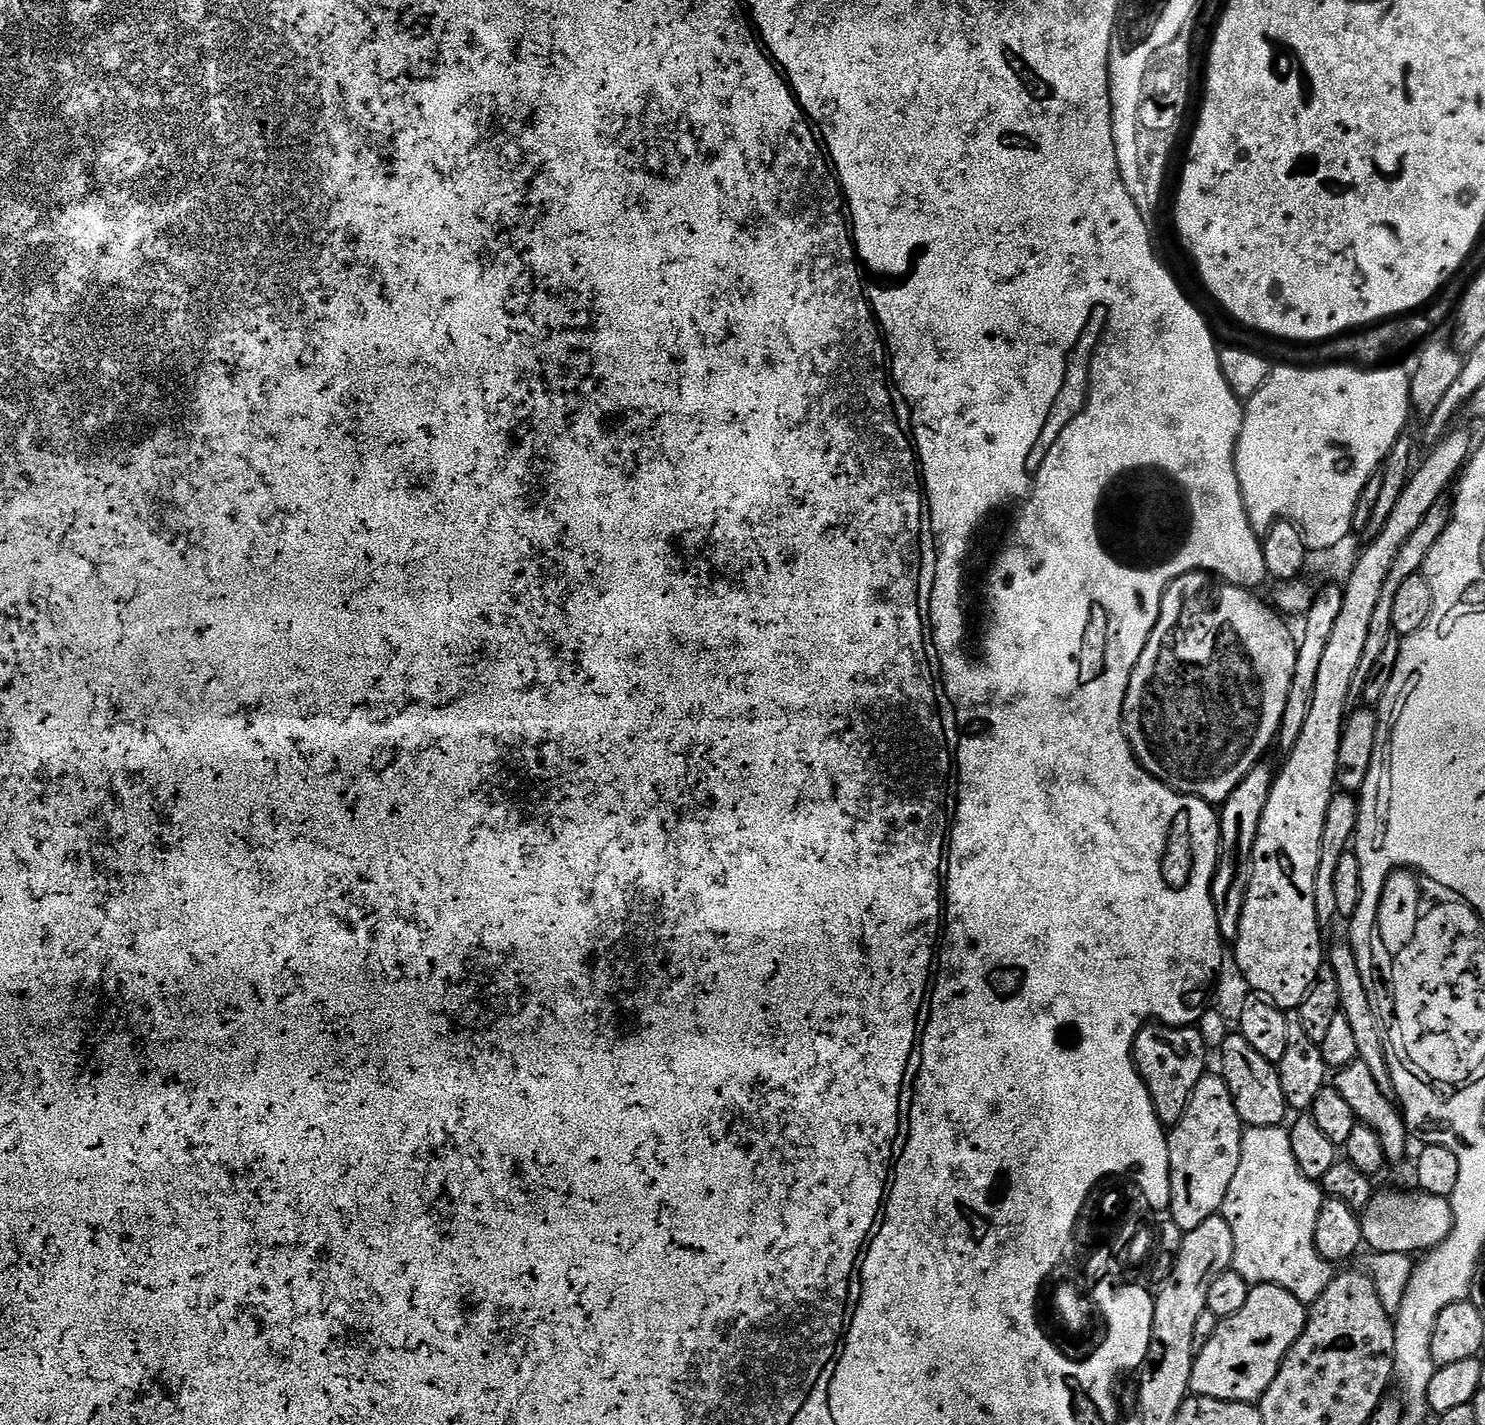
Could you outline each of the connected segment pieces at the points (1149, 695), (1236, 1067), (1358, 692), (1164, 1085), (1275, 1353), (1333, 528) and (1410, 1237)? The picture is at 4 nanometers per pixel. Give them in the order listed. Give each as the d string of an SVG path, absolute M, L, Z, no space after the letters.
M1187 572L1185 576L1179 576L1176 581L1169 586L1164 592L1164 601L1160 607L1160 617L1158 622L1154 626L1154 630L1150 634L1150 638L1146 642L1146 650L1142 650L1142 658L1138 658L1138 666L1134 666L1134 674L1130 678L1130 686L1128 687L1128 693L1124 699L1124 732L1128 736L1128 741L1132 747L1132 752L1140 761L1142 767L1149 772L1154 778L1158 778L1164 784L1169 784L1171 788L1176 789L1181 794L1187 794L1190 796L1196 796L1199 800L1204 800L1208 804L1213 806L1223 805L1226 798L1230 798L1230 794L1234 794L1234 786L1238 786L1238 782L1242 782L1242 778L1246 778L1246 774L1250 774L1250 770L1258 763L1261 763L1265 759L1264 756L1268 752L1268 747L1273 747L1274 741L1280 735L1280 723L1282 722L1282 714L1286 711L1286 702L1290 698L1290 682L1294 682L1294 666L1296 665L1296 645L1298 643L1297 637L1292 637L1292 632L1288 629L1288 624L1283 615L1275 607L1263 604L1262 601L1256 597L1255 591L1239 588L1236 584L1229 584L1227 582L1221 583L1220 589L1213 594L1208 600L1208 580L1210 581L1209 573L1207 572Z
M1239 1034L1228 1035L1218 1050L1218 1056L1219 1075L1223 1076L1226 1086L1230 1086L1234 1110L1238 1110L1241 1124L1249 1128L1281 1127L1289 1119L1290 1109L1286 1094L1282 1094L1279 1067L1262 1058L1262 1054L1258 1054L1258 1050L1254 1050L1254 1046L1250 1046L1250 1042L1246 1042L1246 1038Z
M1445 498L1434 502L1434 506L1430 506L1430 510L1426 513L1426 518L1422 518L1422 526L1418 526L1418 530L1414 530L1414 534L1410 534L1410 538L1406 538L1406 546L1402 546L1402 550L1398 550L1398 558L1394 558L1394 566L1390 566L1390 575L1386 578L1386 586L1382 586L1382 598L1378 598L1378 607L1374 609L1374 619L1370 622L1370 635L1366 638L1366 650L1362 650L1362 662L1358 662L1358 674L1354 674L1354 682L1350 686L1350 701L1356 702L1361 699L1370 674L1377 671L1382 654L1386 650L1386 642L1394 639L1392 630L1394 598L1398 595L1402 582L1406 582L1406 578L1417 575L1427 565L1430 550L1434 550L1434 546L1438 542L1438 538L1442 538L1446 526L1450 526L1453 511L1454 504L1451 499Z
M1149 1022L1140 1029L1132 1047L1132 1058L1136 1062L1136 1069L1148 1088L1150 1098L1154 1102L1154 1110L1158 1114L1160 1123L1165 1126L1176 1124L1186 1114L1186 1106L1194 1094L1194 1086L1209 1071L1208 1056L1210 1049L1202 1042L1202 1034L1196 1026L1173 1026L1159 1022Z
M1273 1284L1249 1287L1246 1306L1242 1306L1238 1314L1221 1319L1213 1337L1196 1354L1193 1372L1190 1374L1191 1391L1206 1398L1255 1405L1264 1397L1266 1390L1270 1390L1270 1382L1274 1382L1286 1354L1292 1349L1294 1342L1298 1342L1307 1321L1308 1308L1298 1298L1294 1298L1290 1290L1282 1290L1282 1286Z
M1284 366L1288 368L1273 367L1268 375L1268 381L1244 404L1244 421L1240 437L1236 443L1236 469L1238 470L1238 482L1242 490L1242 498L1246 506L1246 514L1250 518L1250 526L1258 533L1263 534L1271 530L1277 520L1288 520L1291 524L1297 524L1304 535L1304 544L1312 552L1326 550L1327 547L1337 545L1342 539L1353 535L1352 515L1358 506L1358 498L1370 482L1374 473L1381 471L1382 465L1392 453L1392 447L1405 435L1408 424L1408 412L1410 416L1410 401L1412 389L1410 376L1400 368L1384 368L1388 366L1376 366L1369 370L1364 366Z
M1377 1189L1361 1211L1360 1225L1364 1244L1370 1246L1373 1253L1413 1255L1436 1248L1447 1240L1453 1228L1453 1208L1444 1196L1419 1190Z

